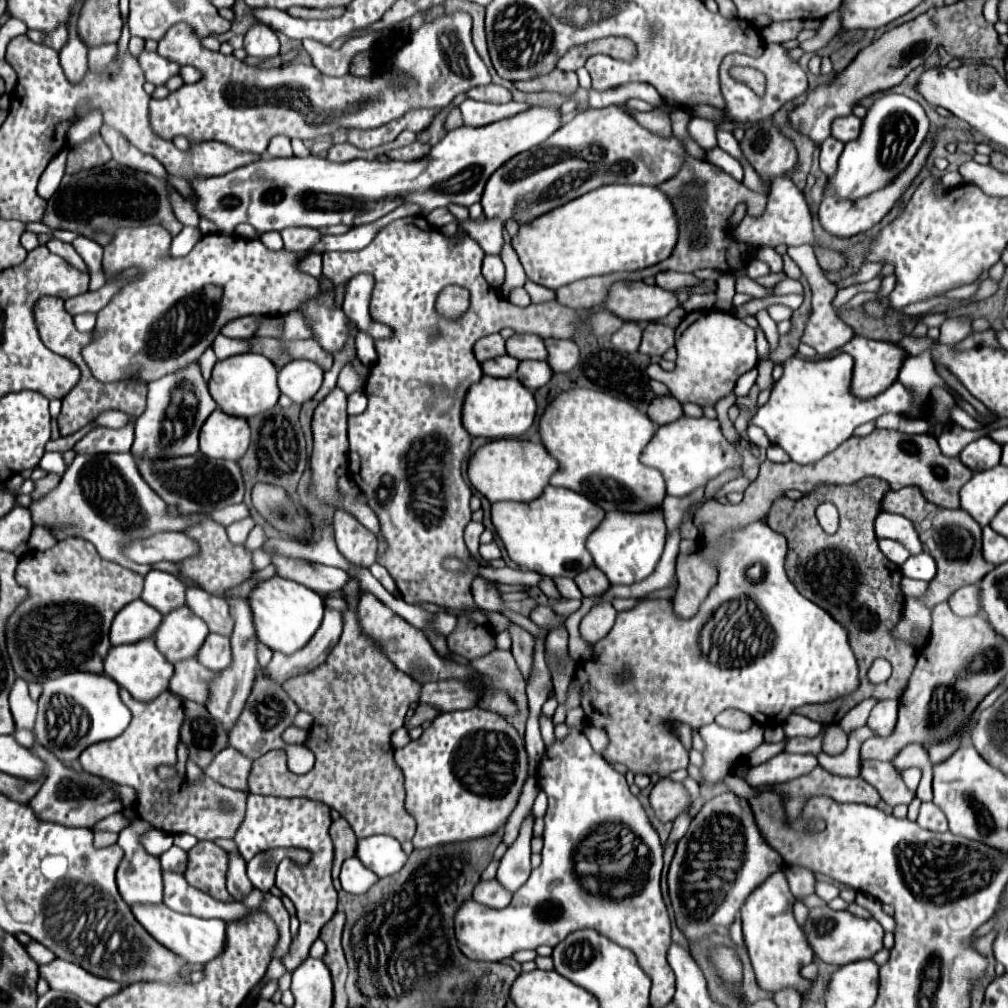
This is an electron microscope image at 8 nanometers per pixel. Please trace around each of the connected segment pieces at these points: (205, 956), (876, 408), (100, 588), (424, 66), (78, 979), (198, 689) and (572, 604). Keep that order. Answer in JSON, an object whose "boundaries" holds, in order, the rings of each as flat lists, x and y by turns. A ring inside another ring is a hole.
{"boundaries":[[[135,904,131,906,135,918,141,922,141,926,145,926,145,930,157,938,157,942,161,942,165,948,175,950,175,954,183,956,189,964,205,964,211,962,215,956,219,956,219,952,225,946,225,922,223,920,205,920,205,918,197,918,197,916,187,916,187,914,179,914,171,908,167,908,165,904]],[[839,354,821,362,807,362,791,356,783,362,783,376,775,382,767,404,757,410,757,414,751,418,751,424,763,428,773,444,783,446,793,462,809,464,817,462,841,442,851,438,857,426,873,422,889,412,899,416,911,413,915,397,899,380,875,398,859,400,851,394,851,378,853,358,849,354]],[[69,538,45,552,27,550,17,564,15,580,27,588,27,598,7,618,7,652,15,674,39,684,75,670,101,674,103,658,111,648,109,626,115,614,143,590,143,576,103,562,95,546,83,538],[57,564,65,568,63,574,55,572]],[[465,10,445,12,441,18,433,18,431,22,423,24,415,34,409,36,405,46,393,56,393,70,403,74,403,80,387,80,385,76,373,72,371,76,357,78,357,76,321,76,319,70,311,70,305,64,283,64,275,68,259,68,249,66,235,56,225,56,219,52,209,52,201,48,201,40,189,30,189,26,179,24,173,26,165,38,159,42,157,52,171,62,179,65,191,65,201,72,201,80,195,84,185,84,179,90,171,92,163,100,149,102,149,124,151,130,161,136,163,140,173,140,177,136,185,136,189,144,199,142,225,142,237,150,249,150,263,154,269,146,273,136,287,136,299,140,313,140,319,136,329,136,337,128,379,128,391,120,405,116,409,110,415,108,445,108,449,102,459,94,467,92,475,86,485,86,491,82,489,70,485,68,483,60,479,58,477,50,471,42,471,16]],[[55,958,53,962,39,966,39,976,47,980,49,988,77,994,79,998,83,998,93,1006,97,1006,103,998,113,996,121,990,117,982,107,978,97,978,85,972,81,966,65,962,61,958]],[[189,658,185,662,175,664,175,672,169,682,169,690,179,696,185,696,185,700,205,704,209,678,213,678,213,672,201,666,197,660]],[[561,599,561,601,558,601,553,605,553,608,559,612,559,616,566,619,572,613,577,611,581,607,581,604,581,600]]]}

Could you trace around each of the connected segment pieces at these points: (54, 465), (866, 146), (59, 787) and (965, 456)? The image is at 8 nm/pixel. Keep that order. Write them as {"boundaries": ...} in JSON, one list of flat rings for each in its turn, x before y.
{"boundaries":[[[45,452,39,466,47,472,53,472,53,474,63,474,65,472,65,462,63,462,59,452]],[[883,94,873,102,861,124,861,136,847,142,839,158,839,170,831,176,833,190,849,200,863,198,887,186,911,162,929,132,929,118,923,106,903,94]],[[37,742,33,744,33,752,37,756,41,756,41,760,49,768,47,780,43,782,41,790,33,796,33,800,29,802,29,806,31,806,31,810,35,812,37,818,41,818,45,822,65,824,65,826,85,826,85,828,91,828,95,822,99,822,105,816,115,814,115,812,121,810,119,796,107,784,103,784,101,778,89,776,89,774,77,774,77,772,65,768,53,754,49,754,49,750,41,748]],[[983,436,983,438,973,440,969,446,965,446,965,450,959,454,959,458,973,472,987,470,987,468,993,468,999,464,1001,444,997,444,989,436]]]}

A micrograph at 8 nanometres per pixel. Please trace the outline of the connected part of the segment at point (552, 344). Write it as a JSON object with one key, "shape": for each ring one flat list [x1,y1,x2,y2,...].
{"shape":[[547,338,545,348,547,348,547,364,551,366,553,372,569,372,579,360,579,348,573,340]]}

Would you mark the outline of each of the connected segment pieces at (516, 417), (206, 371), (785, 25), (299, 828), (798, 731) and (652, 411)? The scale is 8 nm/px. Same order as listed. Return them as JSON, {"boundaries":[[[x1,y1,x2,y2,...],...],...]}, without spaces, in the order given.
{"boundaries":[[[483,376,479,382,471,384,463,410,461,410,461,422,465,430,471,436,483,436,483,438,517,438,523,432,529,430,535,418,535,398,533,394,517,382,517,378,493,378,493,376]],[[207,348,207,350,203,352,203,356,199,358,199,362,201,362,201,368,203,368,203,378,209,380,209,378,211,378,211,368,213,368,215,362,217,362,213,348]],[[789,20,789,22,773,22,769,28,761,32,763,42,785,42,795,40,797,34,805,28,819,28,821,20]],[[249,794,247,816,235,836,235,844,247,862,269,848,303,848,311,852,311,860,303,866,293,862,291,858,283,858,277,868,277,888,295,904,297,918,301,922,299,934,293,940,289,954,283,958,283,964,289,972,293,972,309,956,311,944,319,938,321,928,329,922,329,918,335,914,337,908,337,892,331,884,331,864,333,864,333,842,329,838,331,816,329,816,329,808,325,806,319,820,319,812,317,816,313,814,313,806,321,806,321,802,313,802,305,798,289,800,289,798]],[[793,714,793,716,789,716,785,720,783,730,785,730,787,736,807,736,807,738,813,738,813,736,821,734,823,726,817,724,817,722,813,722,813,720,809,720,809,718,805,718,805,716]],[[655,396,647,408,647,416,653,424,663,426,683,416,681,404,673,396]]]}

